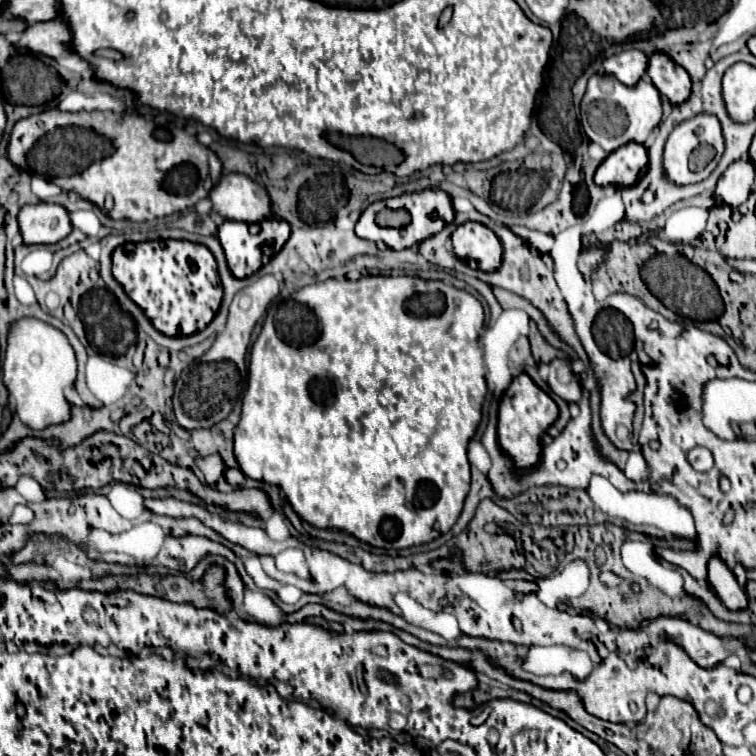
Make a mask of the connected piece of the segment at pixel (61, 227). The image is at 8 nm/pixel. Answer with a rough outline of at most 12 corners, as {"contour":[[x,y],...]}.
{"contour":[[23,206],[25,244],[55,244],[73,230],[67,208]]}

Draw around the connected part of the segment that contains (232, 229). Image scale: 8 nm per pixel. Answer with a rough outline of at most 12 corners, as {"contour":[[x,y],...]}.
{"contour":[[225,220],[219,240],[235,278],[249,278],[267,262],[261,232]]}

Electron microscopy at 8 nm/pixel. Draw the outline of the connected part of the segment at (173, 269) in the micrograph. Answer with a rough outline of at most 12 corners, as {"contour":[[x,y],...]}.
{"contour":[[123,244],[113,276],[165,336],[191,336],[223,296],[211,250]]}

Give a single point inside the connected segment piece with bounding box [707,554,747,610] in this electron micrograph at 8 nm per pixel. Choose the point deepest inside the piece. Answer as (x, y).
(723, 583)

